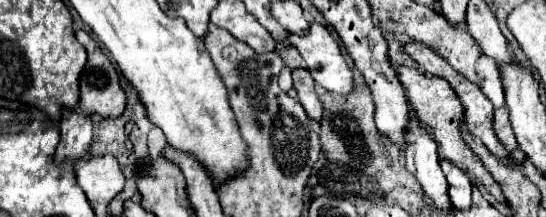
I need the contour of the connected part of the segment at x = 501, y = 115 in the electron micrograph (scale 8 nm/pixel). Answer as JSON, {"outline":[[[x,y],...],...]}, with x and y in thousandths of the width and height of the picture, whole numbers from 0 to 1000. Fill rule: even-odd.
{"outline":[[[919,493],[919,502],[908,502],[905,512],[903,585],[912,641],[919,650],[919,659],[923,659],[923,677],[938,705],[941,751],[956,751],[963,714],[960,714],[960,705],[952,696],[952,677],[949,677],[949,659],[932,553],[932,512],[927,493]]]}

